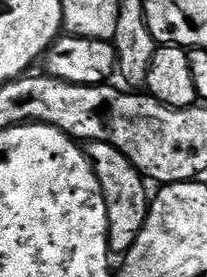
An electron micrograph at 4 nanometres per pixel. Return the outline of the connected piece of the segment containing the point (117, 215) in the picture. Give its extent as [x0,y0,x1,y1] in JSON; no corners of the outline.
[87,143,150,253]

